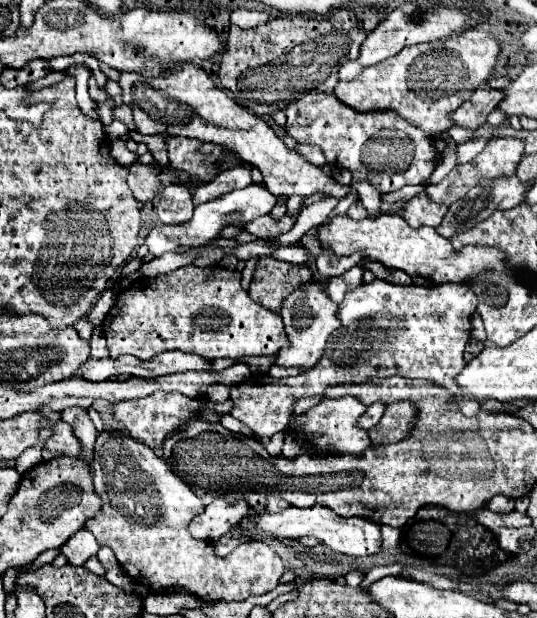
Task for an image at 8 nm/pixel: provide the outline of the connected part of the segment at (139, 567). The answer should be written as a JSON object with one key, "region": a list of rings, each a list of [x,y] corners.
{"region":[[[101,432],[97,436],[95,454],[93,454],[93,482],[95,492],[101,496],[101,516],[93,516],[85,522],[85,528],[93,532],[99,546],[109,546],[117,558],[117,562],[125,568],[125,572],[135,578],[135,582],[143,584],[151,592],[169,590],[169,588],[187,588],[187,592],[195,594],[203,602],[241,602],[249,596],[259,596],[271,592],[279,578],[285,572],[281,558],[263,542],[245,542],[233,550],[233,556],[219,558],[213,552],[213,542],[197,540],[189,534],[189,522],[203,514],[203,500],[187,486],[183,480],[171,472],[167,462],[155,454],[149,446],[137,440],[119,440],[119,432]]]}

